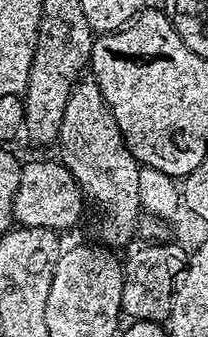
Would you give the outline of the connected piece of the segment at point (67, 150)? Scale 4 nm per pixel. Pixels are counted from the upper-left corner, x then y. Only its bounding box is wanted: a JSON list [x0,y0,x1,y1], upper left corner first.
[57,77,145,249]

